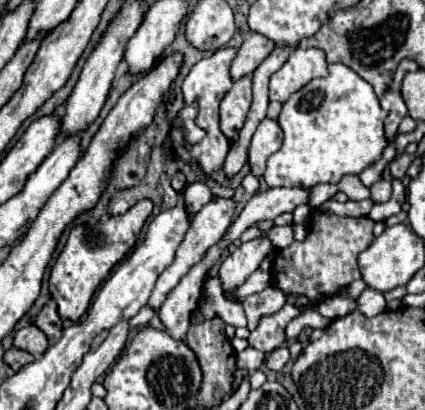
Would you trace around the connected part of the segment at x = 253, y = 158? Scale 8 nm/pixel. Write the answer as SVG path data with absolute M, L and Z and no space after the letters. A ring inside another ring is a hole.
M263 118L259 122L259 126L251 138L251 146L249 146L251 174L255 174L257 178L263 176L267 158L281 148L281 142L283 142L283 130L279 128L277 120Z

